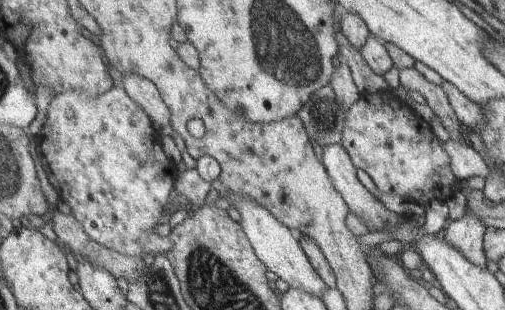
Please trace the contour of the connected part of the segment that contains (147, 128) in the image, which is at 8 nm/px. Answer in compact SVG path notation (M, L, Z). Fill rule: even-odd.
M114 87L101 96L90 96L82 90L57 94L49 103L45 123L36 137L39 164L47 173L49 182L55 184L53 188L59 189L61 197L69 203L71 214L84 233L94 243L131 257L153 258L173 248L168 237L160 237L155 231L155 225L160 223L159 215L167 205L177 179L176 164L163 153L155 137L156 130L137 101L131 100L123 87Z

